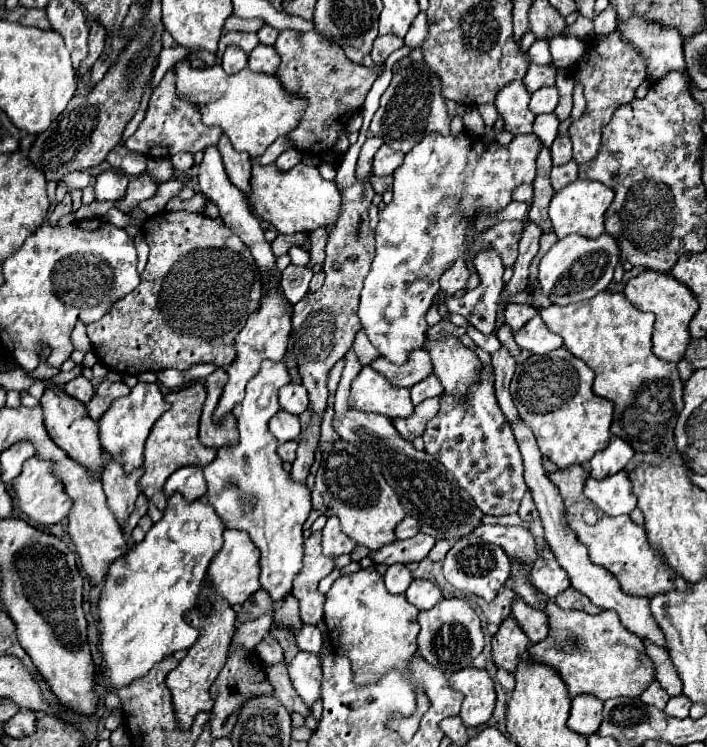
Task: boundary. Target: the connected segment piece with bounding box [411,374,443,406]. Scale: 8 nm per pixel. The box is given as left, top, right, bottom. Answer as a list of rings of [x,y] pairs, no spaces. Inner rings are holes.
[[[431,374],[431,378],[425,378],[423,382],[415,384],[411,388],[411,402],[417,406],[419,402],[423,402],[425,398],[431,398],[431,396],[441,396],[443,394],[443,386],[439,384],[439,380],[435,378],[435,374]]]

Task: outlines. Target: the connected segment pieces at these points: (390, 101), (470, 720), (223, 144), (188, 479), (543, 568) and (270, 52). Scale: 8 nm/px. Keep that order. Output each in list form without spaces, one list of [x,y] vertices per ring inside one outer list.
[[[411,64],[407,70],[399,70],[393,74],[393,80],[385,94],[381,96],[381,106],[371,120],[371,130],[375,136],[383,138],[387,146],[407,154],[417,142],[421,142],[427,134],[439,132],[447,136],[449,132],[449,116],[445,108],[445,98],[441,96],[441,86],[437,74],[427,70],[427,64]]]
[[[479,668],[457,670],[449,678],[449,684],[453,690],[463,694],[463,704],[459,712],[463,724],[471,728],[483,726],[491,718],[495,708],[495,688],[487,670]]]
[[[223,136],[219,140],[219,152],[223,156],[223,164],[225,164],[225,172],[229,176],[229,180],[245,194],[251,194],[251,162],[249,162],[249,154],[237,152],[231,142],[227,142],[227,136]]]
[[[187,466],[187,468],[179,468],[175,474],[171,474],[163,486],[165,496],[169,498],[171,494],[179,492],[183,494],[185,500],[193,502],[205,496],[207,492],[207,484],[203,478],[203,468],[201,466]]]
[[[549,550],[549,558],[541,556],[539,560],[533,562],[531,582],[539,592],[543,592],[549,598],[559,596],[563,590],[567,590],[571,586],[567,572],[559,566],[559,562],[551,550]]]
[[[259,44],[251,54],[249,54],[249,64],[253,72],[265,72],[265,74],[275,74],[279,68],[279,54],[273,46]]]

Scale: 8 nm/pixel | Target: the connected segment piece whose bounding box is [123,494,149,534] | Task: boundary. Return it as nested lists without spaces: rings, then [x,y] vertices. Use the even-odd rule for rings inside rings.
[[[141,494],[141,496],[137,498],[137,502],[135,502],[135,510],[133,510],[133,514],[131,514],[131,518],[129,518],[127,526],[123,528],[123,532],[127,532],[127,534],[129,534],[129,532],[137,526],[139,518],[147,514],[147,504],[149,504],[149,500],[147,500],[147,498],[143,498],[143,494]]]

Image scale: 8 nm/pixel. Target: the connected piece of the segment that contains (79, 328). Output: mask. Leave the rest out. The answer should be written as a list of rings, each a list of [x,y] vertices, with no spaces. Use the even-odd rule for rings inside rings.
[[[77,322],[75,324],[75,330],[73,330],[71,340],[73,340],[73,346],[77,350],[81,350],[81,352],[89,352],[91,350],[91,342],[89,342],[89,338],[85,334],[85,324],[83,322]]]

